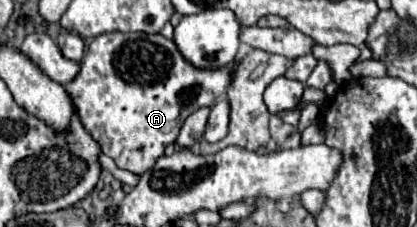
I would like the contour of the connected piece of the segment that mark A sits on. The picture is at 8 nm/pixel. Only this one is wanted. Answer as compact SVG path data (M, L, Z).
M114 31L94 37L86 57L80 61L78 75L66 85L66 91L70 93L78 109L82 127L92 135L100 149L110 155L120 169L128 169L136 175L142 175L158 161L158 157L164 155L164 147L176 141L184 117L188 117L194 109L200 107L198 97L208 97L208 107L212 107L214 101L226 93L232 81L232 73L234 71L228 67L220 67L218 71L202 71L200 67L186 63L176 43L172 39L162 37L160 33L148 35Z

